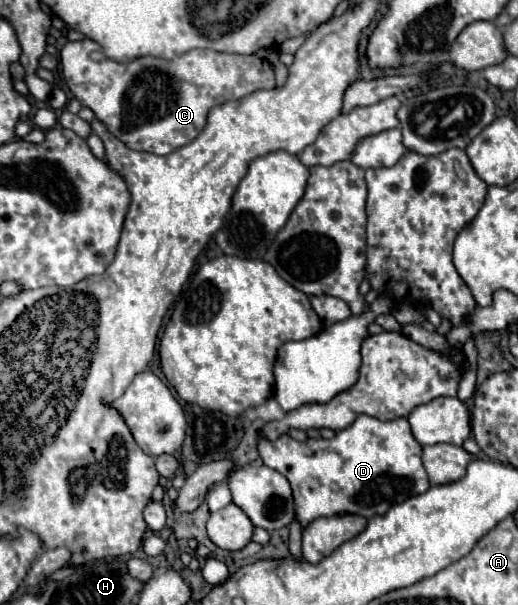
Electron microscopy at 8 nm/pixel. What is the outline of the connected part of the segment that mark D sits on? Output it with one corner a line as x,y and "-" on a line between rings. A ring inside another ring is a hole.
359,415
347,429
337,431
331,439
307,439
307,441
295,441
287,433
277,437
275,441
259,439
257,445
259,457
263,463
287,477
293,489
295,497
295,519
301,527
307,527
311,521
319,517
333,517
333,515
361,515
361,517
375,517
387,513
387,509
395,503
401,503
413,495
425,493
429,485
427,471
421,461
421,445
415,441
411,433
411,425
405,417
393,419
393,421
379,421
377,417

